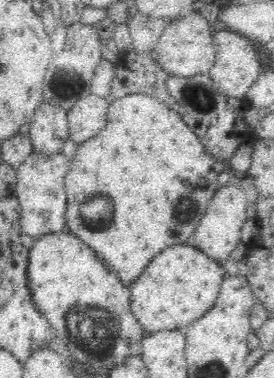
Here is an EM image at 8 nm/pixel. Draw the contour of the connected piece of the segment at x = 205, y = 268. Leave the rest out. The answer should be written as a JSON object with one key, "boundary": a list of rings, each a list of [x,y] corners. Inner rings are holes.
{"boundary":[[[169,247],[159,257],[151,259],[137,281],[127,286],[131,287],[131,311],[141,327],[151,333],[185,327],[203,317],[215,305],[219,285],[227,277],[225,273],[227,269],[223,269],[219,261],[207,257],[207,254],[195,247]]]}

